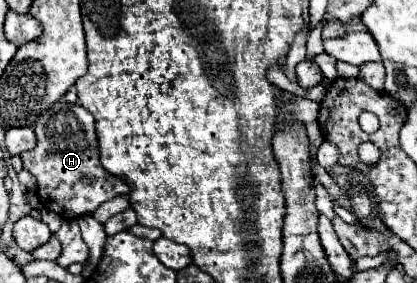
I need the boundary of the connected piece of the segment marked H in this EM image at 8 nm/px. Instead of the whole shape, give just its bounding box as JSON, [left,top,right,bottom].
[21,101,129,219]

